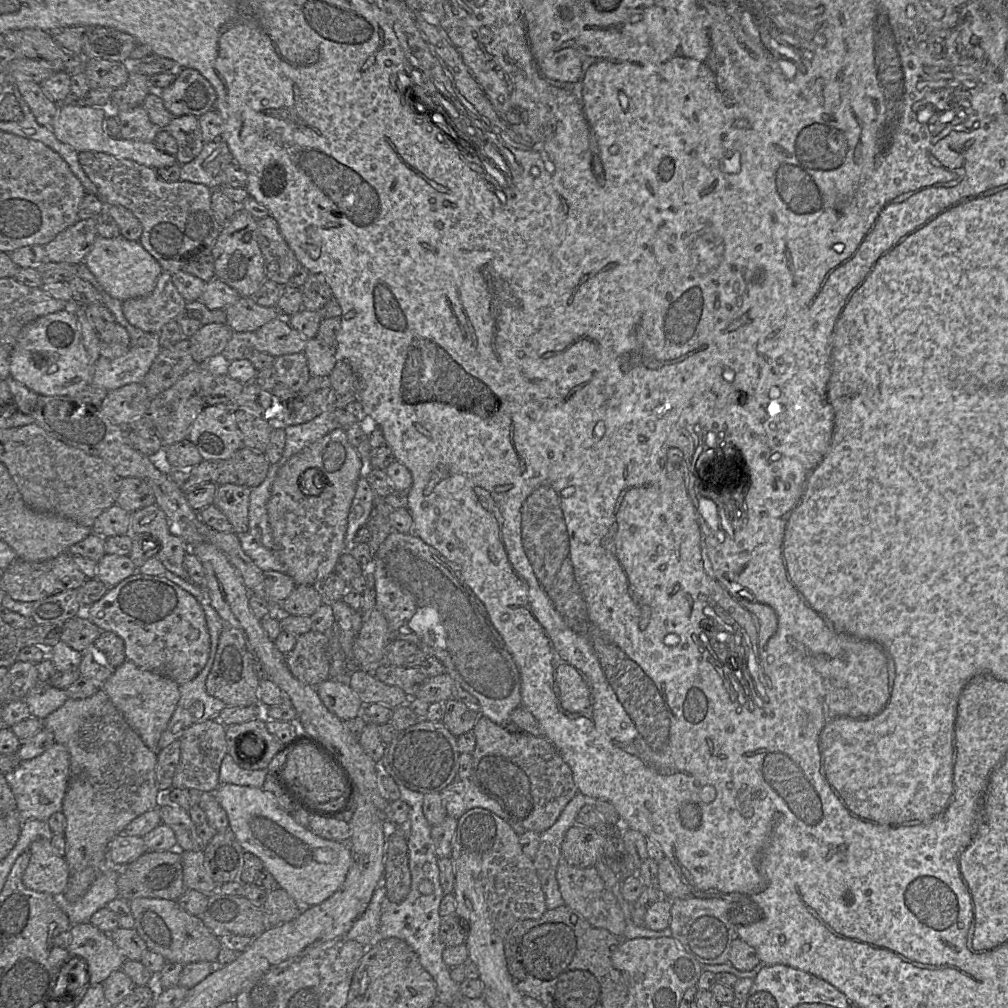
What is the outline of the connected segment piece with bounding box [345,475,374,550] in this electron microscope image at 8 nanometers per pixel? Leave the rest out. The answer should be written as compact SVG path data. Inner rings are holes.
M361 475L357 482L356 492L348 515L345 534L346 550L354 545L354 537L357 531L367 524L372 511L373 500L374 492L365 476Z

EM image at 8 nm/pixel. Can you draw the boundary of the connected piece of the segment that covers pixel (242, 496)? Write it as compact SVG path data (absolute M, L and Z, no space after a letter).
M235 484L218 486L214 505L227 517L236 534L248 530L251 488Z

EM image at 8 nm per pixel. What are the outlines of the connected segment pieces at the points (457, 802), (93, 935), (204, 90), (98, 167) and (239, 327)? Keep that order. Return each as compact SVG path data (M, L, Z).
M456 779L440 792L447 816L459 819L467 811L483 808L502 820L510 820L500 805L482 793L470 779Z
M90 922L73 924L70 933L68 950L72 956L81 957L85 972L89 972L89 984L102 984L126 961L110 935Z
M178 69L176 80L157 91L165 108L174 116L194 115L197 118L215 109L217 94L211 83L197 70Z
M81 151L78 152L78 160L85 174L97 187L98 196L105 205L121 205L138 218L142 225L139 242L164 272L174 274L185 271L185 267L190 263L212 254L212 248L223 227L218 224L212 210L210 188L182 180L166 182L158 177L153 168L104 152Z
M241 297L224 310L226 324L233 332L254 332L269 321L280 317L276 306L260 306L250 297Z

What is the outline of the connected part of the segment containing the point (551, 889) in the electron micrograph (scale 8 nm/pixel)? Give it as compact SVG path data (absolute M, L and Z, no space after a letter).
M577 792L565 806L554 825L540 834L539 848L532 860L548 910L564 905L556 879L557 868L562 860L561 845L566 832L576 824L576 816L584 805L585 796Z

